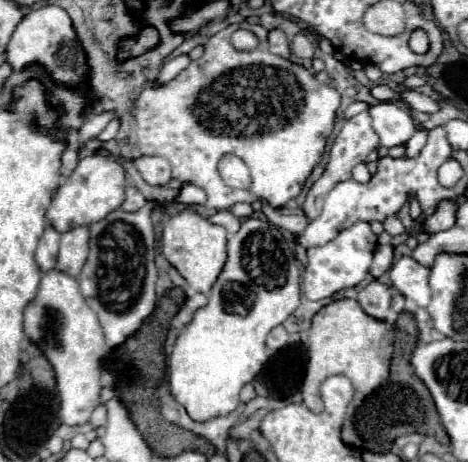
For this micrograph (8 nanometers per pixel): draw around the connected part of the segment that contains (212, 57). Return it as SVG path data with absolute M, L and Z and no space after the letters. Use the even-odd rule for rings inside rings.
M231 24L225 30L211 36L205 44L205 52L199 60L193 60L177 78L161 88L153 88L149 82L137 98L137 146L141 154L163 156L173 166L173 178L179 182L191 182L207 192L207 208L223 210L223 180L217 172L217 162L225 154L235 154L247 164L253 184L251 190L231 192L233 202L263 200L271 208L281 208L289 200L297 198L303 184L311 176L313 168L321 162L327 140L333 132L335 114L341 104L341 94L319 82L305 66L295 64L269 50L267 28L259 24ZM237 28L247 28L257 34L259 46L253 52L239 52L231 46L229 38Z

